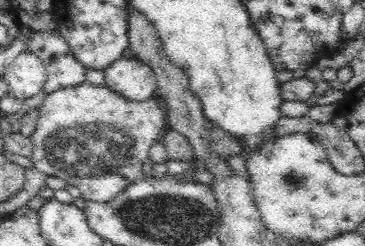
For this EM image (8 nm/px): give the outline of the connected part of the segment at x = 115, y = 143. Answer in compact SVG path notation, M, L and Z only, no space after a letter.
M84 81L81 85L75 87L61 88L60 90L48 93L45 96L43 103L37 108L38 118L34 132L30 136L30 141L33 145L32 162L36 165L36 170L43 172L48 177L56 177L63 180L70 186L76 187L81 196L85 200L92 200L96 203L106 203L112 200L117 194L124 191L130 184L133 184L140 176L142 176L142 165L149 158L149 151L152 144L156 141L163 142L163 135L167 131L164 118L164 110L156 96L144 102L132 102L128 99L114 93L112 89L104 85L93 86L89 81Z

